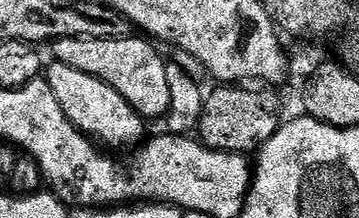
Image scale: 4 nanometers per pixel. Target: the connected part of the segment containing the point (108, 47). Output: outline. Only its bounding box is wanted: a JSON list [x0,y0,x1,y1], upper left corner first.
[51,35,170,118]

